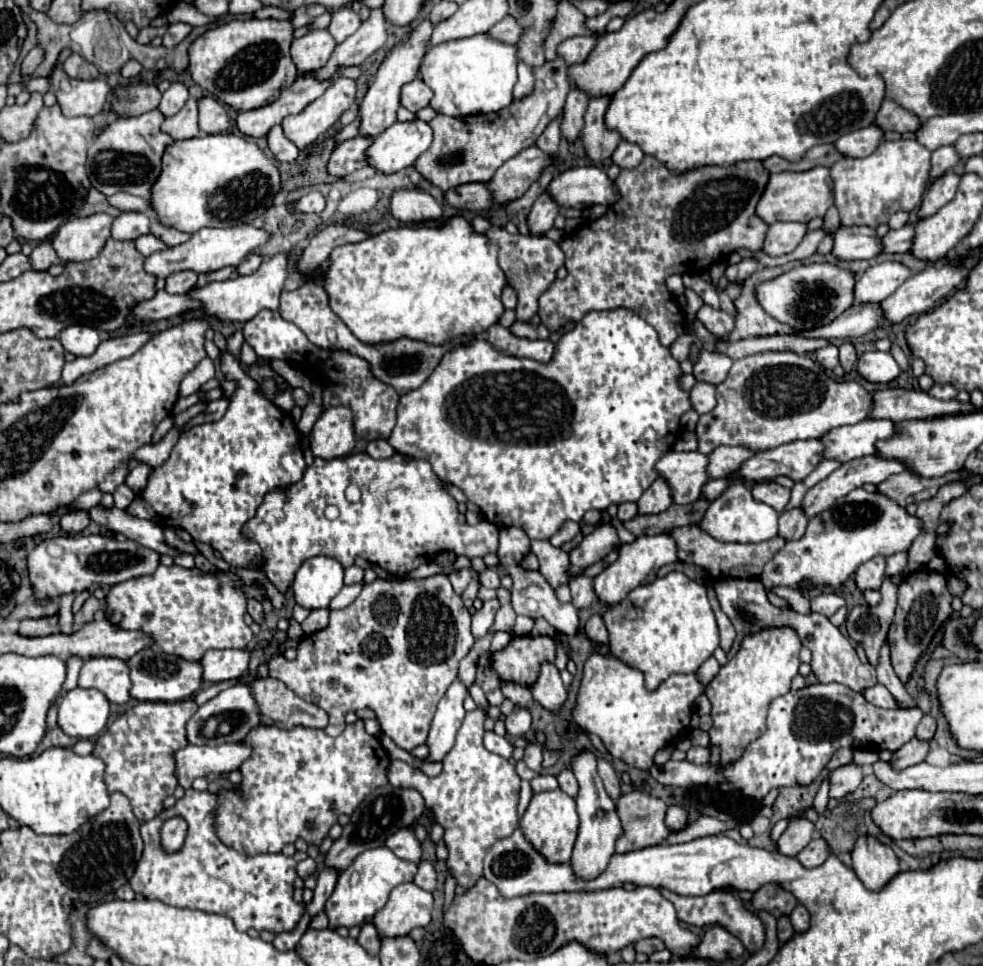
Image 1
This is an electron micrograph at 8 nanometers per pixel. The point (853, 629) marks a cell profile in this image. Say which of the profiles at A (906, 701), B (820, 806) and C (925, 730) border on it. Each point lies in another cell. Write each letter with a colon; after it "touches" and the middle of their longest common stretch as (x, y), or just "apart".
A: touches (879, 653)
B: apart
C: apart

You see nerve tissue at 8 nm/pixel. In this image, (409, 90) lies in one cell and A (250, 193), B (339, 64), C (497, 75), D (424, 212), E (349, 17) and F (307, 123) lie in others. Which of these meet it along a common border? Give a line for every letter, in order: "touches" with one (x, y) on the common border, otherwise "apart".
A: apart
B: apart
C: touches (428, 87)
D: apart
E: apart
F: apart

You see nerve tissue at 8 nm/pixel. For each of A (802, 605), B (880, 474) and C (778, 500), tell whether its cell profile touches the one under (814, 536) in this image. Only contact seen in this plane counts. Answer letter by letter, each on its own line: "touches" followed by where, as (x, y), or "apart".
A: touches (790, 587)
B: touches (835, 501)
C: apart

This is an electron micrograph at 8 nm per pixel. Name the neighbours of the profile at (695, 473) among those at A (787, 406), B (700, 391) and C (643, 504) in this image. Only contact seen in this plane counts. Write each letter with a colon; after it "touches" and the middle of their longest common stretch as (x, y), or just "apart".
A: touches (702, 453)
B: apart
C: touches (668, 487)

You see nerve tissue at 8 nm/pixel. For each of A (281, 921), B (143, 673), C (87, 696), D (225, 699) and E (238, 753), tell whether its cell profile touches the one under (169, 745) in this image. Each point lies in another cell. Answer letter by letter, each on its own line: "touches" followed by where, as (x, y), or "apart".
A: touches (158, 812)
B: touches (165, 701)
C: touches (102, 730)
D: touches (186, 724)
E: touches (175, 761)

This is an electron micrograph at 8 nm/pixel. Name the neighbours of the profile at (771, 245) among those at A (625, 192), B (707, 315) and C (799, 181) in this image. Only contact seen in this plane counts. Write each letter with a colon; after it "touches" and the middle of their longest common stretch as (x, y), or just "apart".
A: touches (764, 237)
B: apart
C: touches (788, 221)

